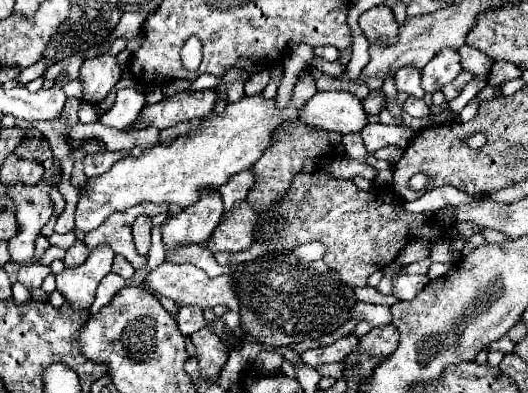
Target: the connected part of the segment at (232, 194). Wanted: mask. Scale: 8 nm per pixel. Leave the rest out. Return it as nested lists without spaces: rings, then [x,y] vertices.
[[[243,170],[243,172],[233,174],[229,178],[229,182],[219,188],[219,192],[223,196],[223,202],[225,202],[225,216],[231,214],[235,202],[247,198],[247,192],[253,188],[255,180],[257,180],[257,176],[255,176],[253,170]]]

